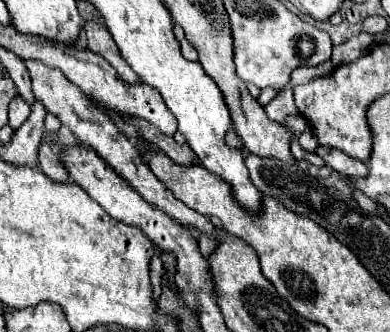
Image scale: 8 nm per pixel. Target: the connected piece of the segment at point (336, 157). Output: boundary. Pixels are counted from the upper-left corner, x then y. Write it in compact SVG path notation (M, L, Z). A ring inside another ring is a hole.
M318 147L316 153L326 161L328 167L332 167L338 173L350 175L350 177L366 177L366 163L342 153L340 149L330 149L330 147Z

